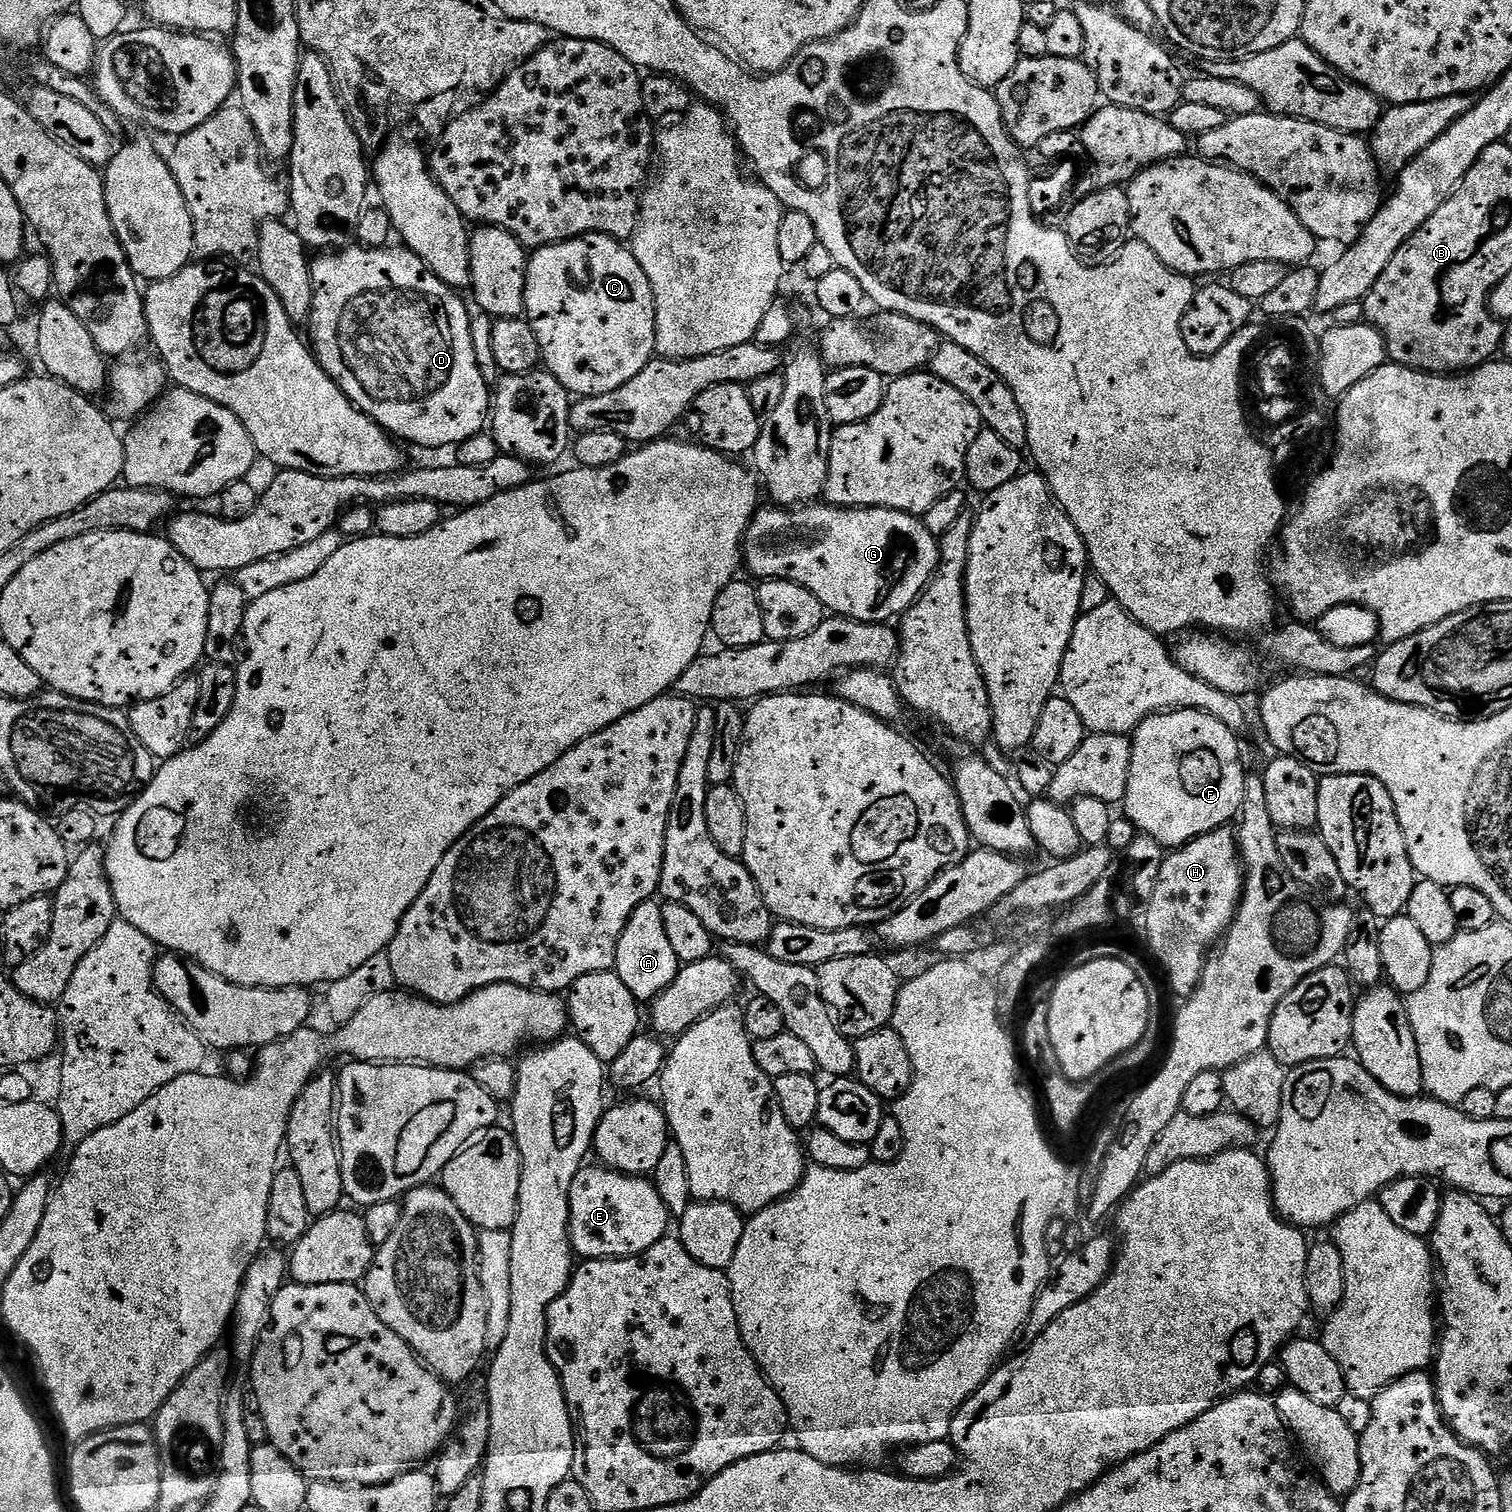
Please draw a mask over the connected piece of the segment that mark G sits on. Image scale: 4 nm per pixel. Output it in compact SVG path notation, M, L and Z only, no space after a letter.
M813 502L795 508L785 508L783 506L761 507L752 515L752 523L748 525L747 532L744 533L744 543L742 545L742 564L745 569L749 568L754 575L760 576L764 580L792 580L796 584L801 584L810 594L818 598L818 602L824 605L829 613L840 618L850 620L861 620L863 624L888 624L907 612L908 607L920 597L932 577L936 574L936 568L940 564L940 545L937 537L932 537L932 532L923 523L919 516L911 516L898 510L889 508L839 508L836 504L827 502Z

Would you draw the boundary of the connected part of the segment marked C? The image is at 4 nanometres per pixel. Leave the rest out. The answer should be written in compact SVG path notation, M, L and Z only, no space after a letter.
M587 232L584 236L575 236L572 240L560 240L556 244L547 244L544 248L535 249L528 256L528 272L524 276L526 294L524 295L524 316L534 330L534 338L538 338L540 358L543 367L552 373L558 382L573 397L597 396L610 394L610 390L618 390L618 386L626 386L630 378L639 374L656 356L656 307L654 306L654 290L650 286L650 278L638 266L631 247L601 232Z

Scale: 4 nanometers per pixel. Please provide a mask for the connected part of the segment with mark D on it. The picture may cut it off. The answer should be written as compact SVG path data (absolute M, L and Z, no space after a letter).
M349 246L335 254L320 254L311 261L312 266L312 313L308 315L306 329L312 335L310 347L316 361L326 370L328 377L347 394L348 399L375 422L385 432L393 437L401 436L420 448L448 448L466 442L466 438L476 436L485 431L490 420L490 385L482 378L482 370L474 358L474 342L470 338L472 316L464 305L459 291L449 288L414 254L403 246L385 246L382 248L365 248L363 246Z

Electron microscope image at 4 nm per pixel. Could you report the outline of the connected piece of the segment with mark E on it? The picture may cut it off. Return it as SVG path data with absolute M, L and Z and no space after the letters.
M595 1167L580 1168L570 1182L568 1233L573 1253L584 1260L644 1255L654 1242L669 1235L666 1202L662 1202L651 1179L616 1172L613 1168Z

